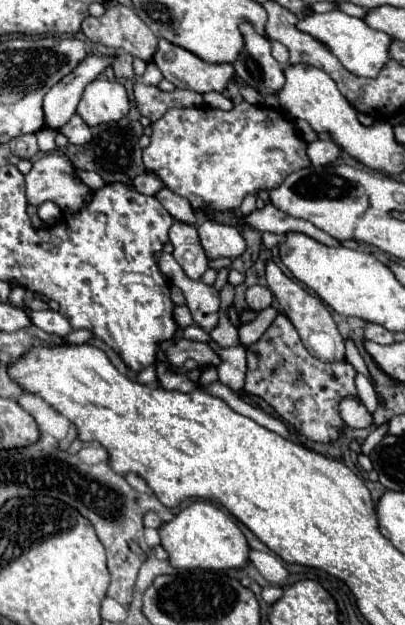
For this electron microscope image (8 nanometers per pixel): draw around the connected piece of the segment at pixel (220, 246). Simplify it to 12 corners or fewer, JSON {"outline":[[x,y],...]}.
{"outline":[[203,221],[197,231],[209,259],[233,259],[245,239],[233,225]]}

